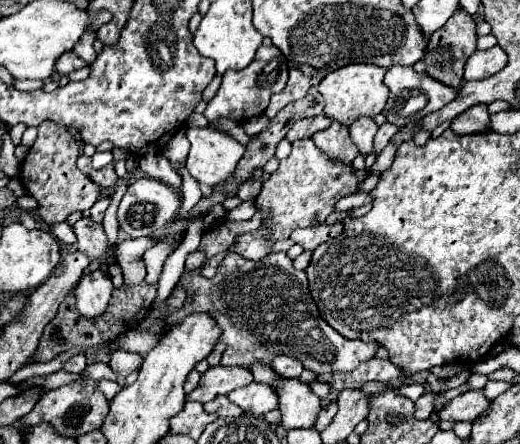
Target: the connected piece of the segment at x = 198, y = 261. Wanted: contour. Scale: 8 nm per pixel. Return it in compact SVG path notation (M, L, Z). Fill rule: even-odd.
M199 249L189 253L187 261L185 261L185 273L189 273L189 269L199 269L203 265L203 261L205 261L205 253L201 253Z

